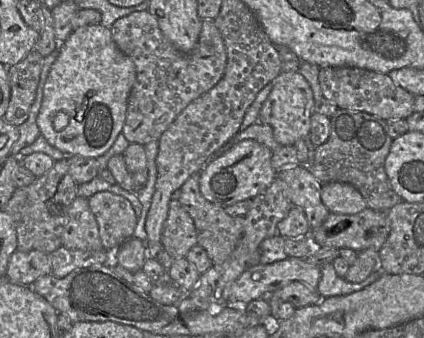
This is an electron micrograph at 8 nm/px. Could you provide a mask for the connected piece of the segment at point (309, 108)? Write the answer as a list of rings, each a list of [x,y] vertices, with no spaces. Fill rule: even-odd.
[[[299,71],[281,72],[271,84],[273,84],[272,91],[260,110],[259,122],[272,127],[274,139],[281,145],[294,145],[299,139],[309,136],[315,103],[313,91]]]

